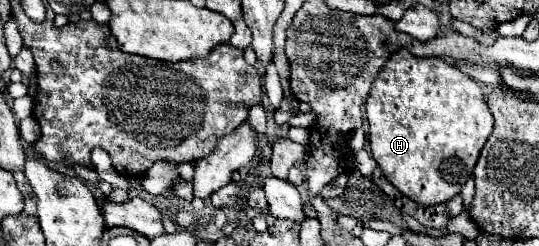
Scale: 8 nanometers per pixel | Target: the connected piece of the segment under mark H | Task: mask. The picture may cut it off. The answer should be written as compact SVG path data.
M407 48L397 50L387 60L385 68L379 72L377 80L371 86L365 106L369 120L371 154L375 162L383 170L385 178L401 194L423 206L449 202L461 192L461 186L467 182L467 178L471 178L481 148L493 132L493 116L483 100L479 82L471 80L437 56L417 58Z

